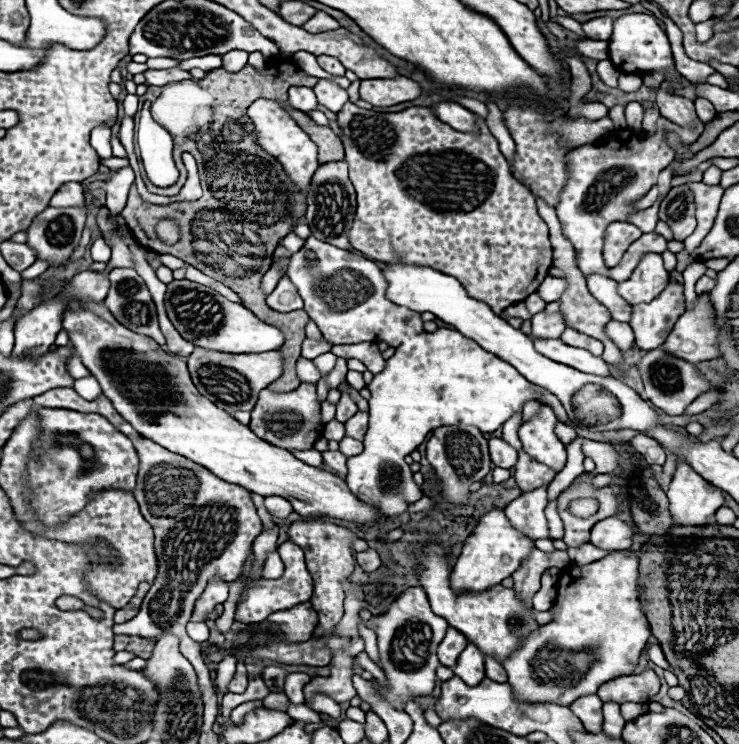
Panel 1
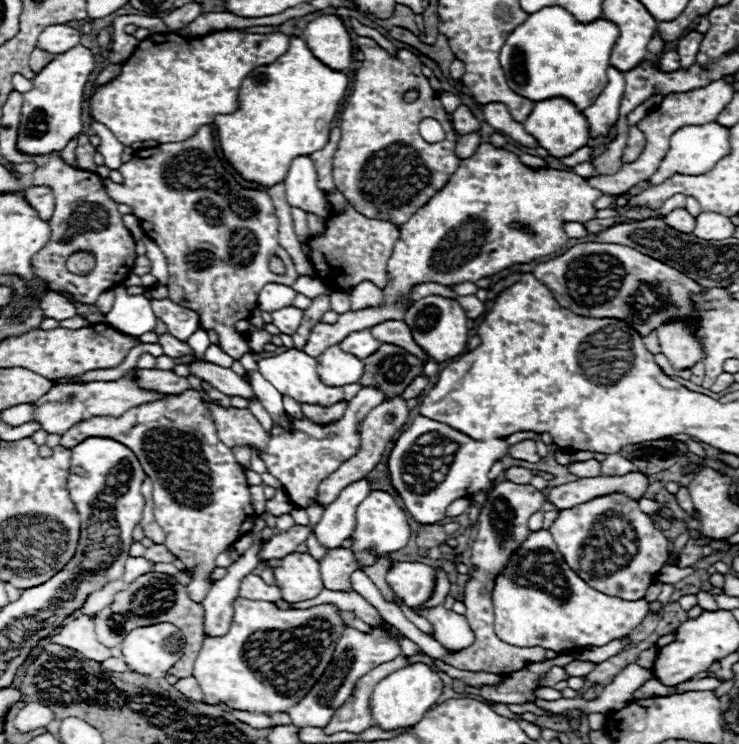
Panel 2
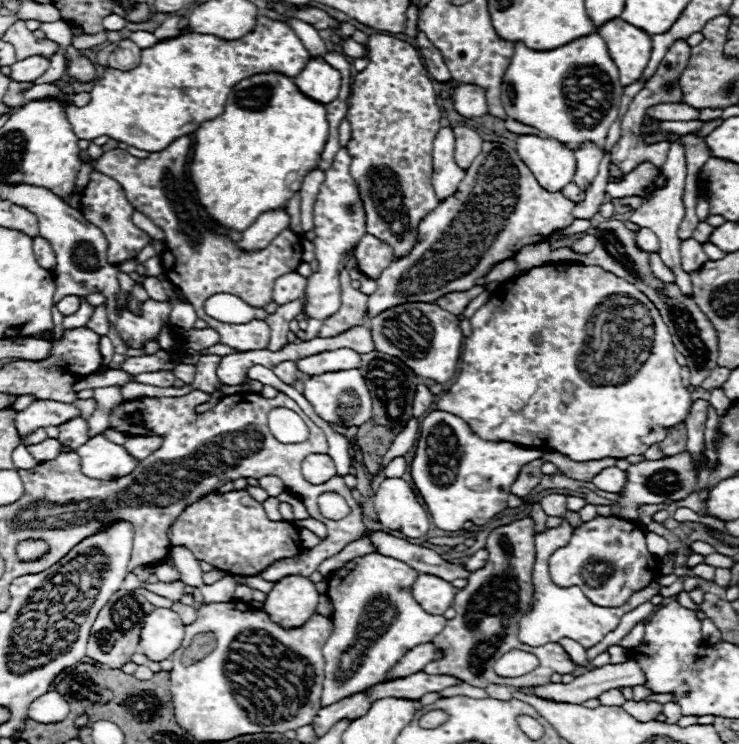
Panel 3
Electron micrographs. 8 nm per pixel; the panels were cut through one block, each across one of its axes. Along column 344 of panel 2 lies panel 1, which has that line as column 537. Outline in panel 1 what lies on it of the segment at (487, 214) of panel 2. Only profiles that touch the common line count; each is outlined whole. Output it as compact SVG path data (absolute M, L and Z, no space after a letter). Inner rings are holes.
M538 312L532 316L532 334L530 336L532 338L560 338L564 328L566 328L566 322L560 312L554 312L554 314Z

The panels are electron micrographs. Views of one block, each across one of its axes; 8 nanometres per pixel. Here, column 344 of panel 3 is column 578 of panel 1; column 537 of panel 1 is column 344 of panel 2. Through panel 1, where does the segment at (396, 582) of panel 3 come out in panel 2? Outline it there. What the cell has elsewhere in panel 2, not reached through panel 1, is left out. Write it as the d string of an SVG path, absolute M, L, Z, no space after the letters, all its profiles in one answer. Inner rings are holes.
M346 628L342 632L342 638L336 644L334 658L332 658L330 666L326 668L326 672L322 674L322 678L314 684L310 694L306 694L306 698L302 698L302 702L298 702L298 706L290 708L292 724L298 726L298 728L302 728L302 726L324 728L330 722L330 718L334 716L336 708L342 706L346 702L346 698L350 698L358 678L362 678L372 668L376 668L376 666L380 666L384 662L394 660L400 654L402 652L400 652L398 642L390 634L386 634L386 632L378 630L378 628L374 628L372 634L358 632L356 628Z

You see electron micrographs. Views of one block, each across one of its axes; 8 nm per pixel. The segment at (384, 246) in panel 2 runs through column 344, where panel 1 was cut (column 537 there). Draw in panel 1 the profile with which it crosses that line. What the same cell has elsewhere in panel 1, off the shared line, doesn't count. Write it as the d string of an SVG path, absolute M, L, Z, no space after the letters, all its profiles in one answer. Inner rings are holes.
M352 102L344 104L342 112L338 114L338 124L342 128L346 162L350 166L350 180L352 180L356 192L358 192L358 208L356 208L354 224L350 228L350 236L348 236L354 250L358 250L364 256L368 256L372 260L378 260L378 262L420 264L420 266L430 266L430 268L434 268L438 272L444 272L448 276L454 276L466 286L466 290L472 294L472 298L486 302L496 314L500 314L502 310L506 310L508 306L512 306L516 302L526 300L530 294L534 294L538 290L538 286L548 276L548 270L550 270L550 264L552 264L552 252L554 252L552 244L550 244L550 238L548 238L548 226L538 216L534 196L518 180L512 178L510 166L508 166L506 158L502 156L502 152L498 150L498 142L490 134L490 130L480 130L476 134L458 132L458 130L450 128L448 124L440 122L432 114L432 110L424 108L424 106L414 106L414 108L406 108L402 112L382 114L382 112L374 112L374 110L362 110L362 108L354 106Z

